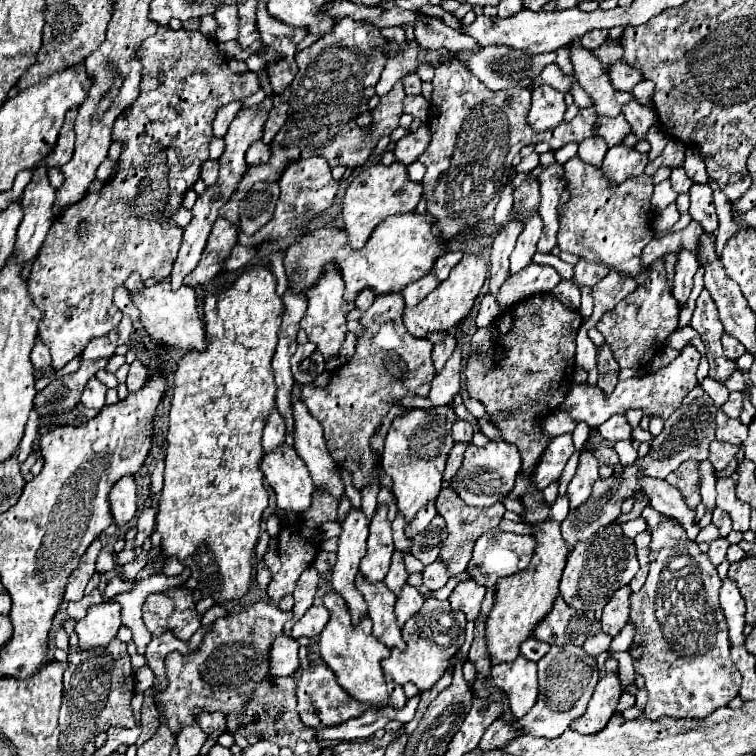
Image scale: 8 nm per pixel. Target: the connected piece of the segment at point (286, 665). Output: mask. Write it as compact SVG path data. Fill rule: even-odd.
M280 636L270 646L270 674L272 676L292 676L300 668L298 642L288 636Z

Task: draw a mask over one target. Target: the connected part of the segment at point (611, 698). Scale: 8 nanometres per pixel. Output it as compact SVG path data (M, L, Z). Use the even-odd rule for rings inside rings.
M608 672L604 674L598 684L596 684L596 690L590 698L590 704L588 704L588 710L582 718L574 720L570 728L578 730L580 734L596 734L600 732L610 716L616 712L616 704L622 696L622 684L620 684L620 678L616 672Z

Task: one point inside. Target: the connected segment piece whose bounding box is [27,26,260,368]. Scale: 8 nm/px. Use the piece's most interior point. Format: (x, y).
(165, 134)

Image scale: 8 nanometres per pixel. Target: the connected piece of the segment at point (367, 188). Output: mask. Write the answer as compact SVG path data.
M394 162L390 166L376 164L376 166L370 166L370 168L362 170L352 180L352 184L348 186L346 196L344 196L342 220L346 224L346 234L348 234L350 246L352 248L362 248L368 242L374 226L380 220L384 220L386 216L392 216L392 214L416 210L420 198L422 198L422 184L412 182L408 178L408 170L402 162Z

